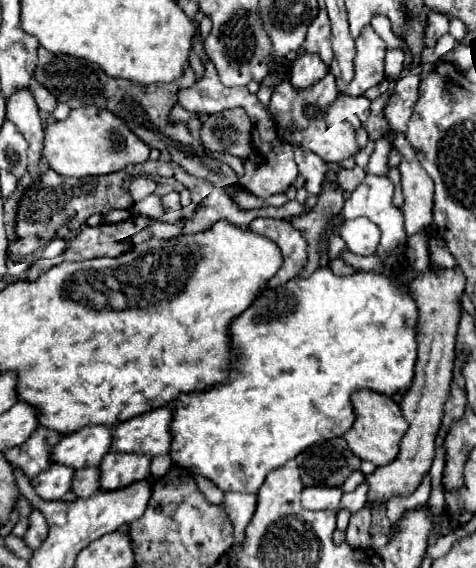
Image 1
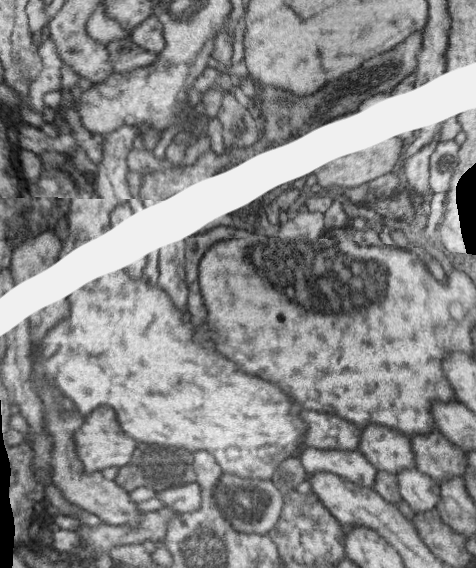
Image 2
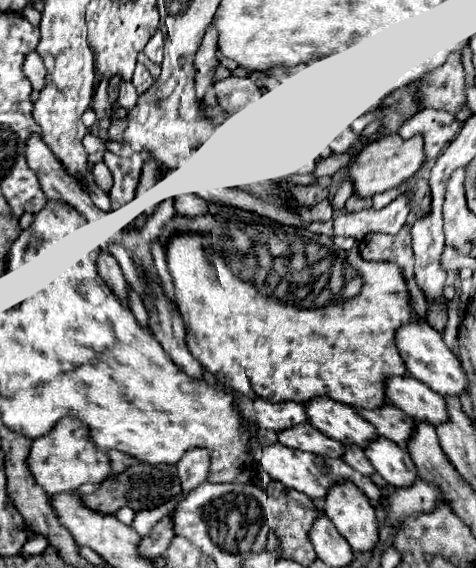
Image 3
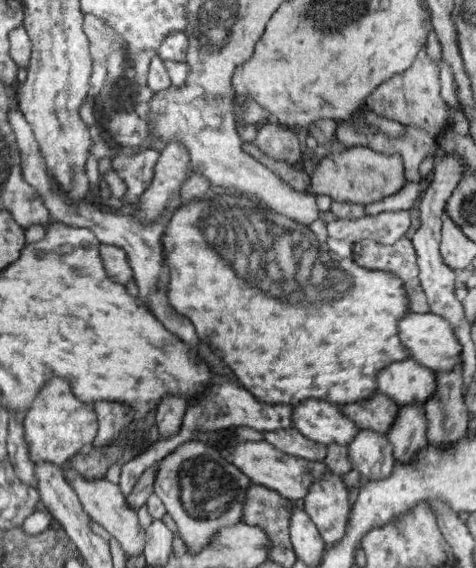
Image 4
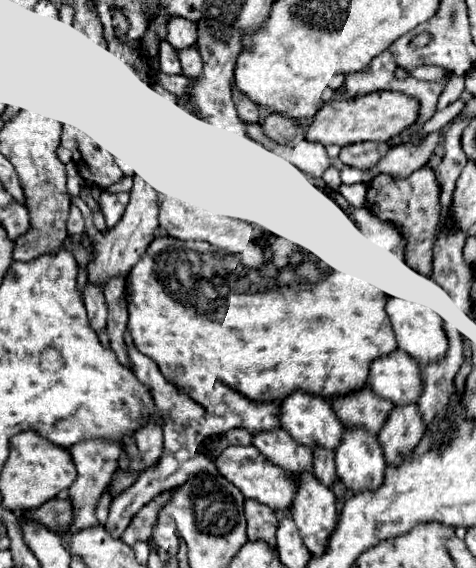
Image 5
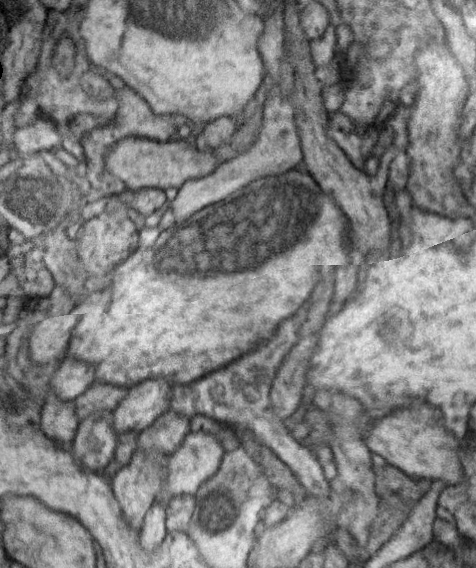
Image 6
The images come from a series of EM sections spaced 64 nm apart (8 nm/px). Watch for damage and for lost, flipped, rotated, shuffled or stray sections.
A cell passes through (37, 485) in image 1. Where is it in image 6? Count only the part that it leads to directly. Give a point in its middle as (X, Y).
(97, 439)

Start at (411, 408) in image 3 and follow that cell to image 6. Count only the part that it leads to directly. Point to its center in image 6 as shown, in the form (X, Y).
(73, 377)

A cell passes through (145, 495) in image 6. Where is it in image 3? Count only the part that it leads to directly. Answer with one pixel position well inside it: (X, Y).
(349, 508)

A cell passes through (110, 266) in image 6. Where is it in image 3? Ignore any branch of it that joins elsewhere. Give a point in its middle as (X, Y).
(400, 247)

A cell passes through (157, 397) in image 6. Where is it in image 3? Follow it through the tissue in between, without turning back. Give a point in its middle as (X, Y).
(332, 418)

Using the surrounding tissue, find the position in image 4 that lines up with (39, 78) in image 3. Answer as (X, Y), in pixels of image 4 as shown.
(29, 62)

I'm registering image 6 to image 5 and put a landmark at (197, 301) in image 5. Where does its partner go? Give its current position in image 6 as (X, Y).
(266, 246)

